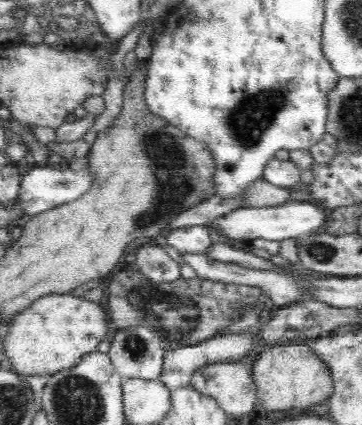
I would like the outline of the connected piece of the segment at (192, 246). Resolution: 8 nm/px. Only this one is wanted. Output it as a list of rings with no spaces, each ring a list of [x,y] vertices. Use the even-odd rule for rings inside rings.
[[[206,225],[188,226],[172,230],[166,237],[166,243],[176,248],[179,253],[203,254],[213,246]]]

